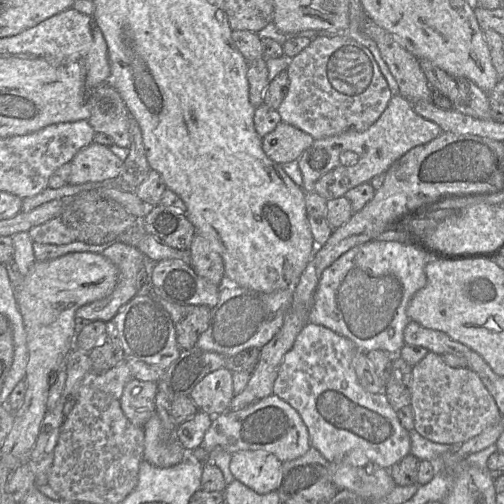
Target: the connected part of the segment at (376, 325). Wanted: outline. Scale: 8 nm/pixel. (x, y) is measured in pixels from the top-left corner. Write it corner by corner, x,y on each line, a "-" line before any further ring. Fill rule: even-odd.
371,240
357,245
341,255
322,273
308,313
308,323
324,326
351,340
363,352
385,351
392,357
399,357
405,345
403,331
410,322
406,310
414,294
426,284
426,265
440,256
424,246
398,241

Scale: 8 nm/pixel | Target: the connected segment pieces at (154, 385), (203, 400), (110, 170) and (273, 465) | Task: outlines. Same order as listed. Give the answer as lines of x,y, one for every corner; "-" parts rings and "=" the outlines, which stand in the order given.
132,378
124,387
121,408
128,420
143,428
156,413
155,398
159,390
158,382
140,381
=
230,366
206,375
190,394
198,409
213,417
229,411
234,396
233,368
=
91,143
82,148
72,159
68,184
103,182
121,175
124,161
110,147
=
242,450
232,454
230,470
234,478
258,494
278,490
282,462
261,450

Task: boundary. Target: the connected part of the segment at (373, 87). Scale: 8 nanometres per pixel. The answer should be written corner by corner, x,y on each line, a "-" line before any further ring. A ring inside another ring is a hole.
346,35
315,38
307,48
292,59
287,72
288,93
277,110
283,122
306,132
315,140
347,131
367,130
379,119
393,97
372,53

